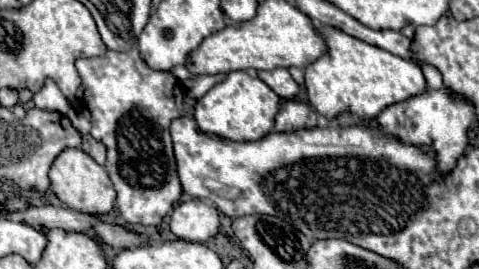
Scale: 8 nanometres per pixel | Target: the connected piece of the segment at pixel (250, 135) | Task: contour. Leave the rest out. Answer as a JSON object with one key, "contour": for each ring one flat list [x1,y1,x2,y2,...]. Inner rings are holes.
{"contour":[[228,72,226,78,214,84,194,106,194,120,206,134,216,134,228,140,260,140,274,128,274,116,280,108,280,98,260,80,246,72]]}

